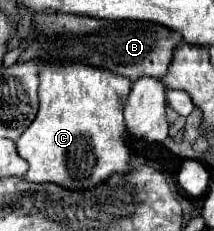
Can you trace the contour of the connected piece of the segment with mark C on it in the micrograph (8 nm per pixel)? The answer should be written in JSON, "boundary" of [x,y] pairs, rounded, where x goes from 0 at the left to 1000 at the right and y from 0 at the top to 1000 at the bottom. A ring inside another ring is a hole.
{"boundary":[[[178,268],[168,286],[187,338],[178,502],[75,615],[84,667],[140,710],[112,779],[187,797],[252,788],[364,823],[439,805],[533,745],[607,736],[617,641],[598,623],[570,468],[617,355],[598,338],[542,338],[542,320],[505,320],[495,303],[430,303],[430,286],[224,286],[224,268]]]}

